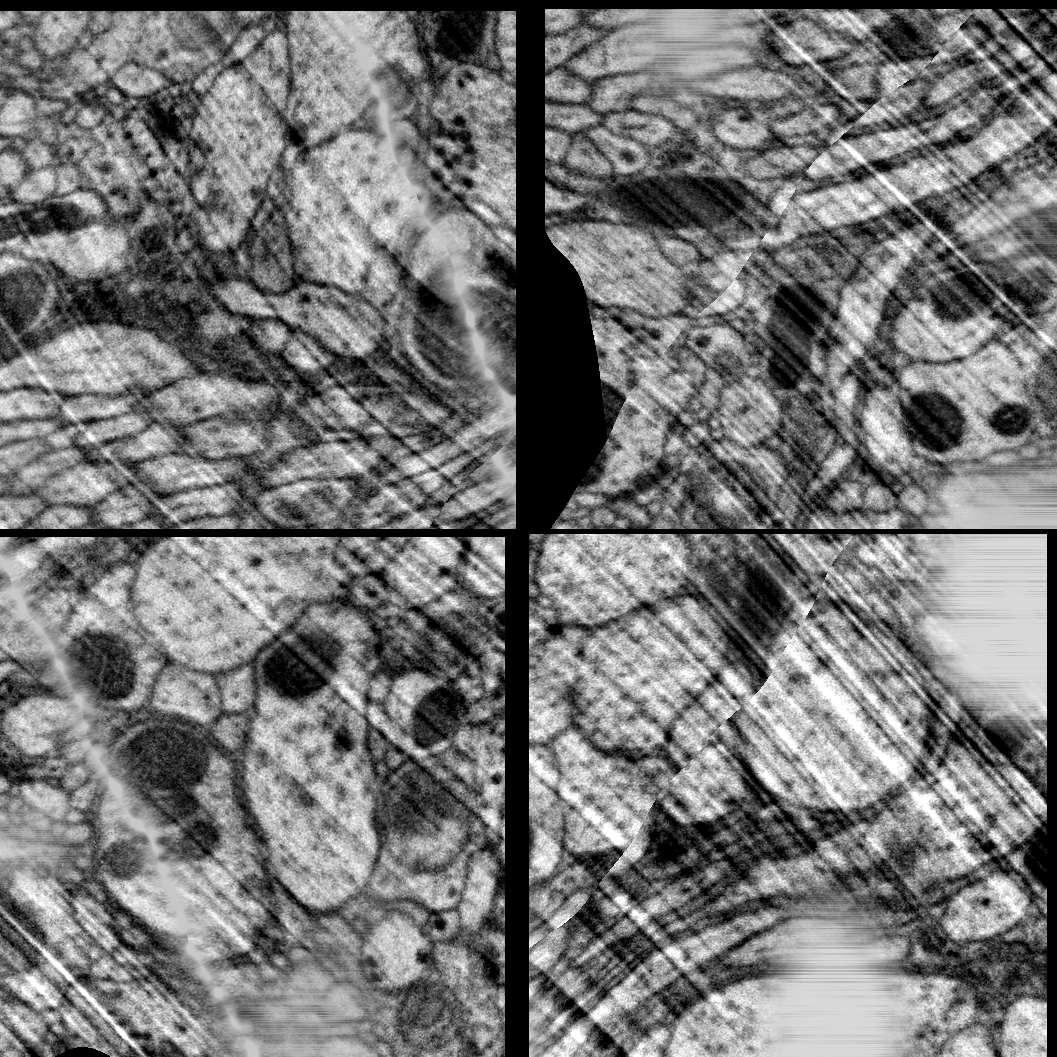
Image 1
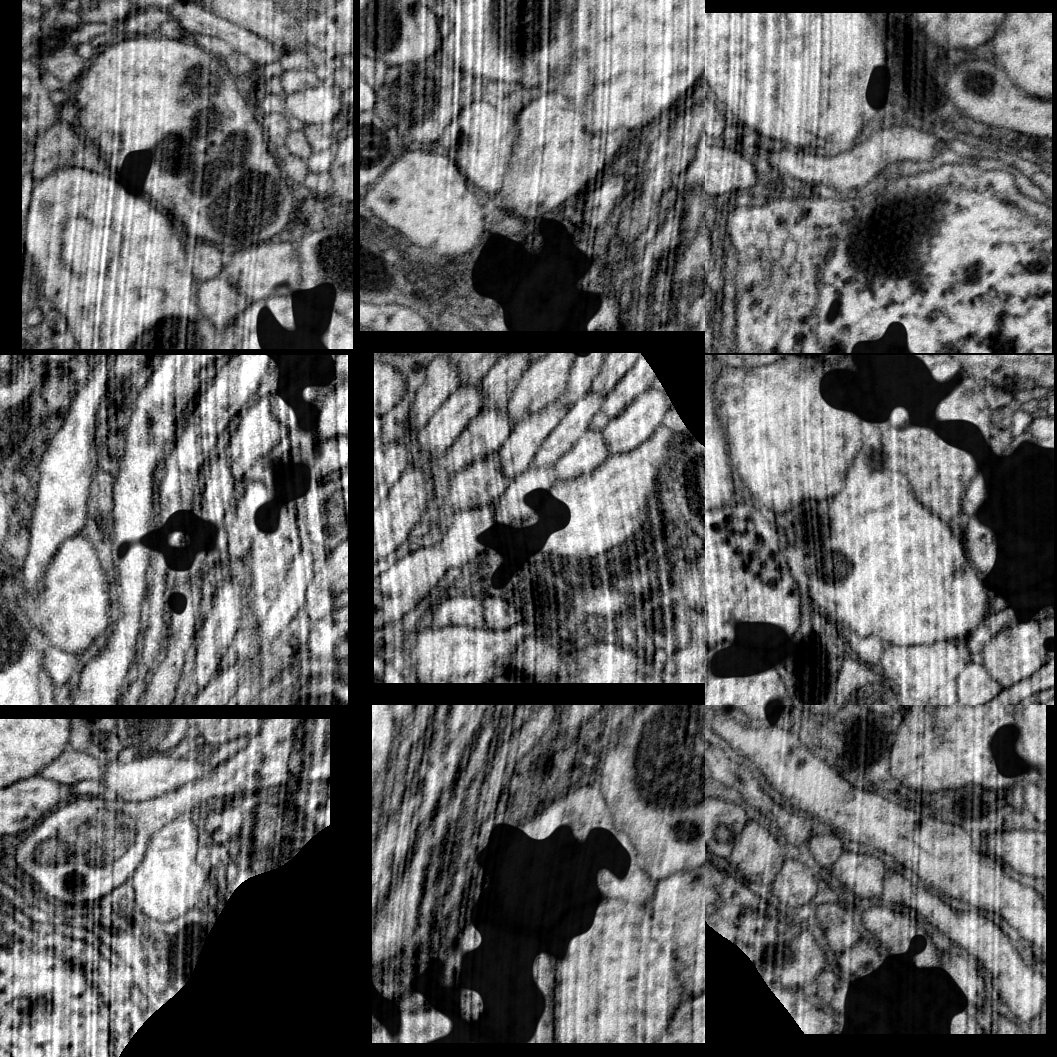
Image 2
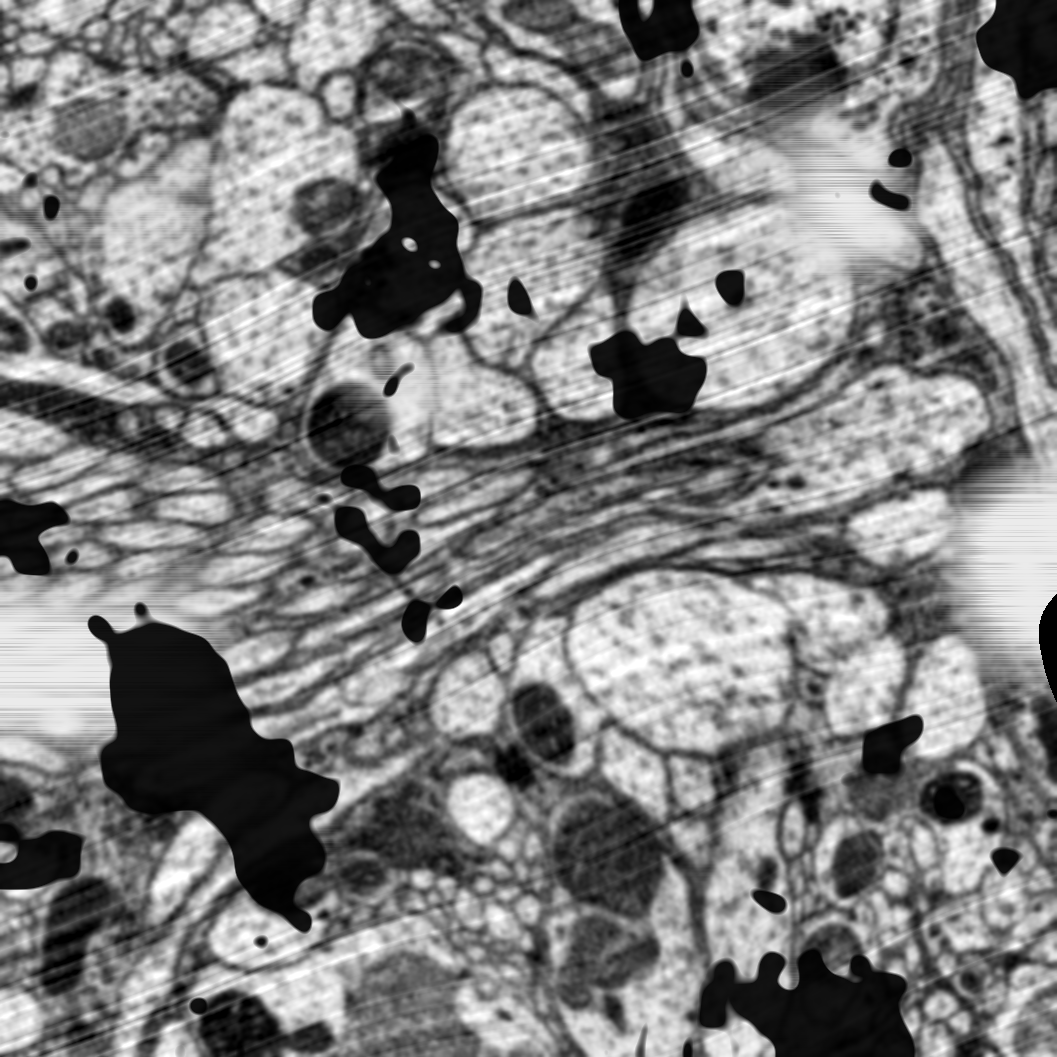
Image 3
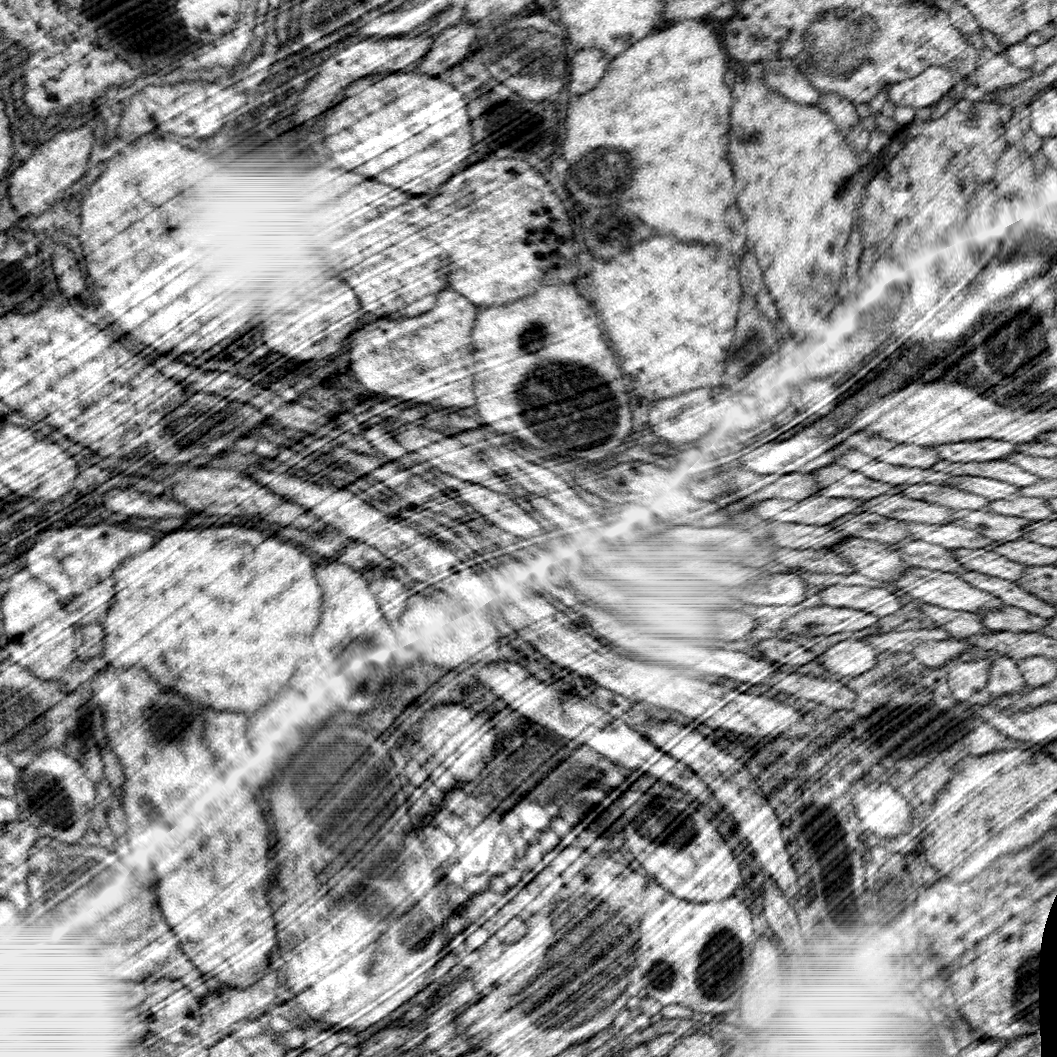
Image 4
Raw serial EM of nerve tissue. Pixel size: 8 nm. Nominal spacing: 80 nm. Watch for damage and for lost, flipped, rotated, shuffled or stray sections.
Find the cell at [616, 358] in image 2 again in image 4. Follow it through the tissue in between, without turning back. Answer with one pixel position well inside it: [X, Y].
[995, 490]

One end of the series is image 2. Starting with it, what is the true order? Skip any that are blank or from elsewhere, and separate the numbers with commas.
2, 1, 4, 3

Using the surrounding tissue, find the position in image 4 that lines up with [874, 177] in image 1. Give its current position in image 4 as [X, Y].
[717, 689]

